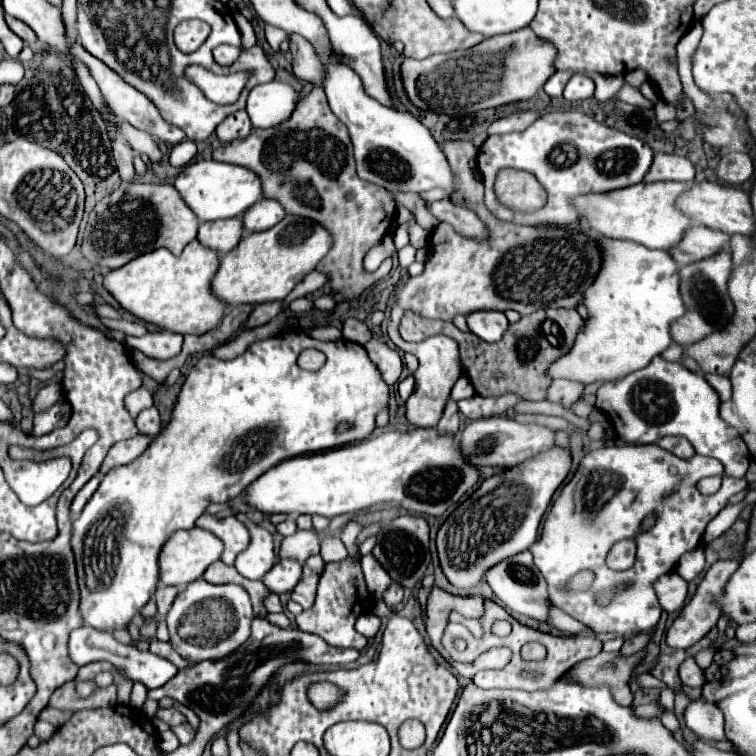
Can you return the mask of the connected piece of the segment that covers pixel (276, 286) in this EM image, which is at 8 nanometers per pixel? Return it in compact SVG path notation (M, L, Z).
M287 215L281 223L277 223L275 227L267 231L247 233L241 239L239 247L229 251L227 255L221 255L221 265L211 283L211 289L215 291L215 295L221 295L221 299L225 299L225 303L229 305L235 305L235 303L257 305L257 303L267 303L267 301L283 301L295 289L295 285L299 285L305 279L305 275L315 271L315 267L331 251L331 247L333 247L333 237L323 225L307 217L295 219L293 215Z

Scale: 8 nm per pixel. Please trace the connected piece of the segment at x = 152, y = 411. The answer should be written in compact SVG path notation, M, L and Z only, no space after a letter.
M149 407L145 411L139 413L139 417L135 419L135 423L139 425L139 431L151 439L155 439L159 433L161 433L161 417L159 417L159 411L157 407Z

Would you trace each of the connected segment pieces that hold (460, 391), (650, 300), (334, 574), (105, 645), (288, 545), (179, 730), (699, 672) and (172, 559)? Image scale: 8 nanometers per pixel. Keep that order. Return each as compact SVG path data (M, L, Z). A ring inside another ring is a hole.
M463 375L463 377L459 377L457 379L457 383L453 385L453 391L451 391L451 397L455 399L455 401L461 401L461 399L467 399L467 397L473 397L475 395L475 391L473 391L473 385L471 385L471 381Z
M605 239L607 259L599 279L587 289L589 319L585 331L577 335L575 347L551 365L553 379L575 379L581 383L613 381L629 371L645 367L671 343L671 325L685 315L685 303L679 291L679 265L669 251L647 249L631 241Z
M349 557L345 561L339 561L339 563L327 563L325 571L323 571L323 575L319 579L315 605L295 617L297 627L301 631L305 631L305 633L319 635L321 639L325 639L333 647L339 647L339 649L349 649L349 647L351 649L363 649L367 645L367 637L359 635L353 625L355 625L355 619L363 611L361 603L363 603L363 599L367 599L365 589L367 587L365 587L359 563L353 563Z
M79 627L79 629L71 631L71 635L69 635L69 657L79 667L93 663L93 661L109 661L115 667L121 667L133 681L147 685L147 689L163 687L169 679L173 679L179 673L179 669L171 661L167 661L159 655L153 655L149 651L139 651L131 645L123 645L111 633L95 631L93 627Z
M315 529L311 531L297 531L291 537L285 537L281 543L281 557L291 557L297 561L307 561L311 555L319 553L319 545L321 545L321 537Z
M183 723L183 725L179 725L179 727L171 727L171 729L173 729L175 735L179 737L181 745L189 745L189 743L193 741L193 737L195 737L195 729L193 729L189 723Z
M687 657L687 659L681 663L681 667L679 667L679 677L681 677L681 683L683 683L683 685L689 685L689 687L703 687L703 685L707 683L703 669L699 669L699 665L695 663L693 657Z
M193 527L187 531L175 531L175 535L171 535L171 539L163 545L163 551L159 555L159 569L161 569L159 579L165 585L183 587L183 585L199 579L211 563L221 559L221 553L223 553L221 539L207 529Z

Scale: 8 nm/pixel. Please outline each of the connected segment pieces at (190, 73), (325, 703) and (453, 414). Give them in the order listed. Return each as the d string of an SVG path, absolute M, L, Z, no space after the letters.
M189 65L185 69L185 77L195 83L209 101L213 103L235 103L245 81L247 73L235 73L235 75L215 75L199 65Z
M313 683L309 687L309 699L319 709L333 707L339 701L339 689L331 687L331 683Z
M453 399L447 401L443 417L437 427L439 427L439 431L459 431L459 409Z

